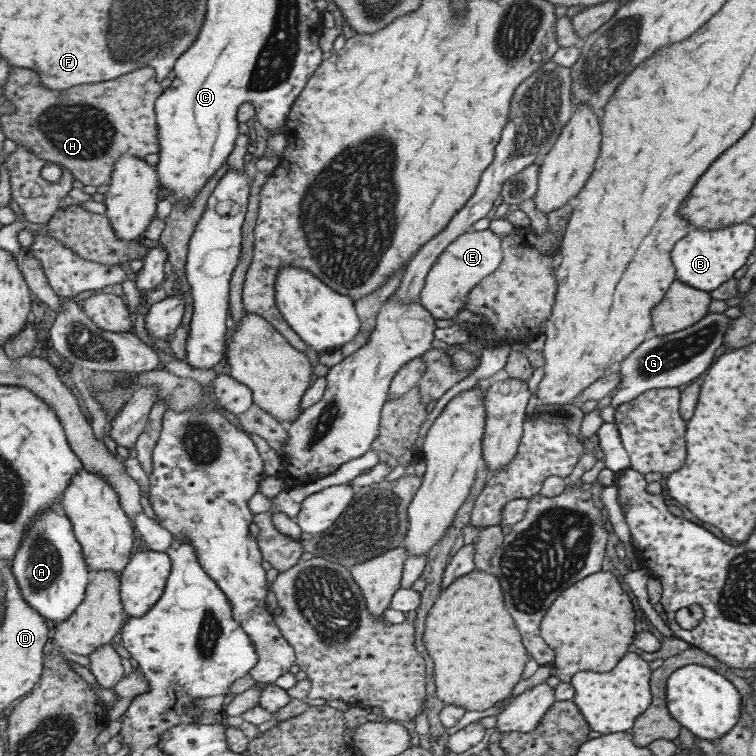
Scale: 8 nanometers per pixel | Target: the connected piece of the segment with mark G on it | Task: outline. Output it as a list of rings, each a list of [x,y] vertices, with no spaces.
[[[708,313],[702,320],[684,330],[664,336],[651,334],[616,366],[615,371],[619,372],[621,379],[612,392],[611,406],[616,408],[630,402],[647,390],[678,387],[694,381],[714,362],[714,354],[722,346],[723,336],[731,325],[731,320],[722,313]]]

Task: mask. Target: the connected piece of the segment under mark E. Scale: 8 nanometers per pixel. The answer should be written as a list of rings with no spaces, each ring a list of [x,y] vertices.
[[[489,228],[486,230],[469,230],[453,241],[432,265],[428,271],[419,301],[435,320],[453,319],[465,308],[468,293],[479,284],[483,278],[495,272],[502,262],[502,240]]]

